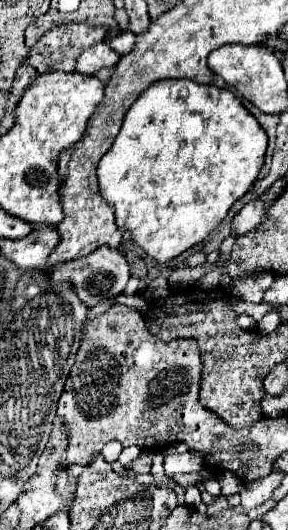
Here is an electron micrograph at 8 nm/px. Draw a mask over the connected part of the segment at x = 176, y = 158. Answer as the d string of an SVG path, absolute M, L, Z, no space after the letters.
M160 80L132 104L112 148L102 156L98 164L100 192L114 204L116 224L130 234L130 242L166 264L204 242L232 204L252 188L264 164L266 146L266 132L234 92L192 80Z

